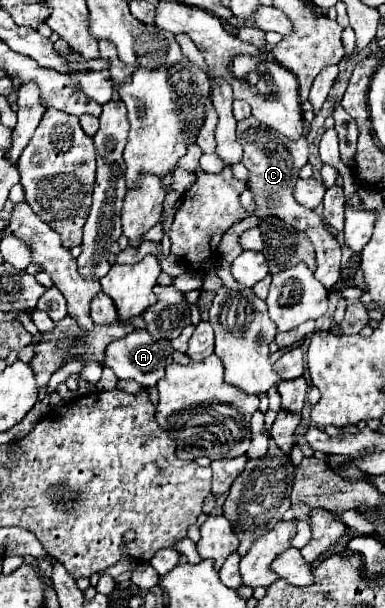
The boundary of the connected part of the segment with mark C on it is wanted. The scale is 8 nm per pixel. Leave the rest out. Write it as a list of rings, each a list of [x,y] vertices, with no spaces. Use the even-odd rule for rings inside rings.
[[[248,116],[238,122],[236,138],[244,148],[242,164],[248,168],[248,188],[254,200],[254,214],[258,218],[276,216],[286,224],[294,226],[296,230],[304,232],[316,248],[318,268],[314,276],[326,288],[332,288],[340,278],[340,244],[336,240],[336,234],[326,226],[326,222],[314,210],[300,206],[294,198],[294,184],[300,178],[298,172],[308,162],[306,138],[300,138],[298,142],[290,142],[288,138],[282,138],[282,134],[274,134],[274,130],[262,126],[262,122],[258,122],[254,116]]]

